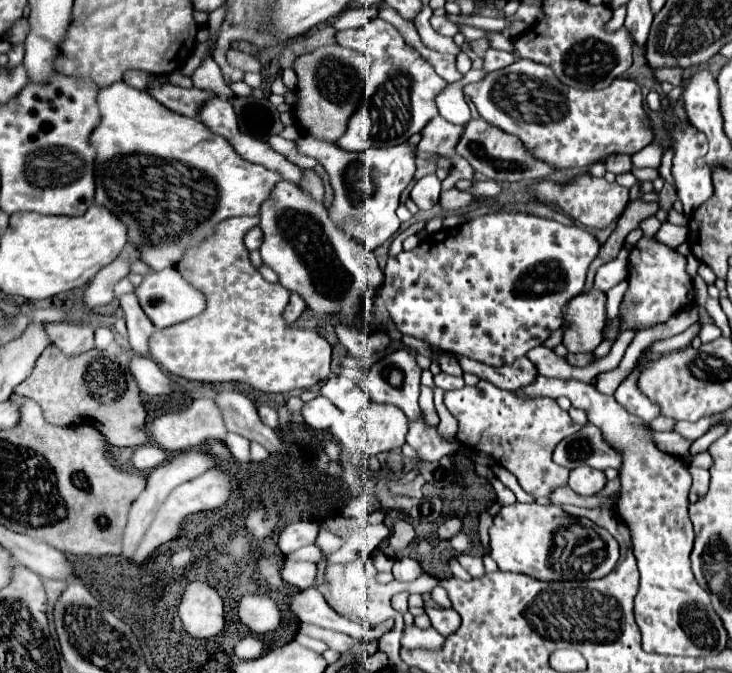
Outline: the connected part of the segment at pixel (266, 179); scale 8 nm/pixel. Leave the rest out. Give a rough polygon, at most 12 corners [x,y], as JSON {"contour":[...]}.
{"contour":[[124,81],[98,89],[96,203],[160,271],[280,173]]}

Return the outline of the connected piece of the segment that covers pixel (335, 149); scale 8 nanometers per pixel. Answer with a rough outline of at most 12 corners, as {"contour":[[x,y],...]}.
{"contour":[[296,139],[330,175],[330,219],[374,251],[400,227],[416,171],[408,143],[348,153]]}

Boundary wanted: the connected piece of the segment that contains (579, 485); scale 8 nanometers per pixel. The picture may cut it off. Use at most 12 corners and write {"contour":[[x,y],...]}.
{"contour":[[592,467],[570,471],[568,487],[592,497],[606,485],[606,477]]}

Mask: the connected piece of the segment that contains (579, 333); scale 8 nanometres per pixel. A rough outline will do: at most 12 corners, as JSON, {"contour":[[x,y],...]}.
{"contour":[[606,295],[574,297],[564,309],[564,345],[592,353],[602,341]]}

